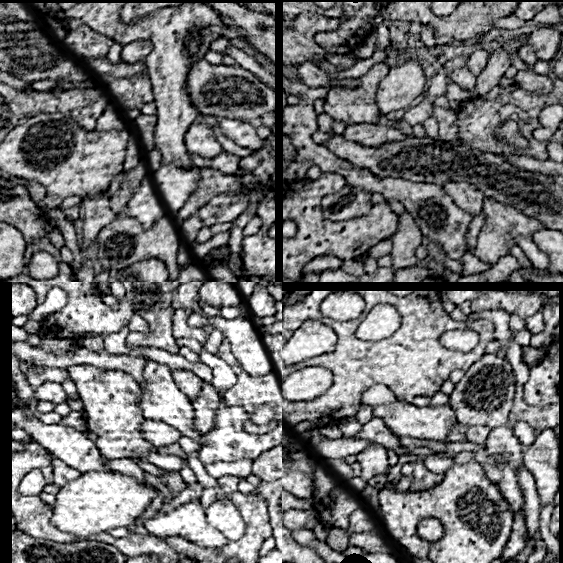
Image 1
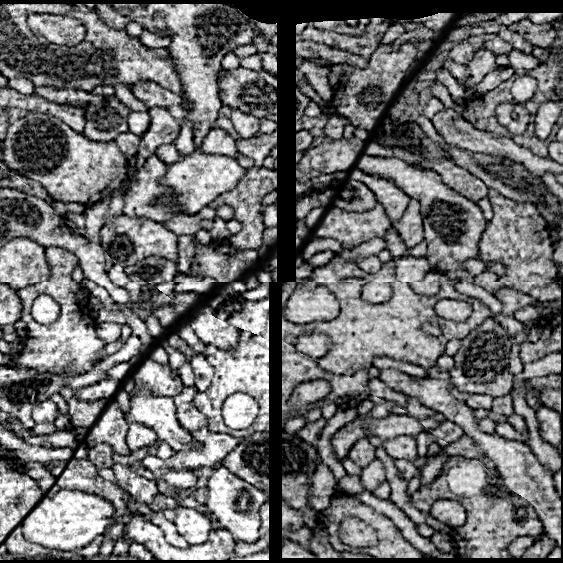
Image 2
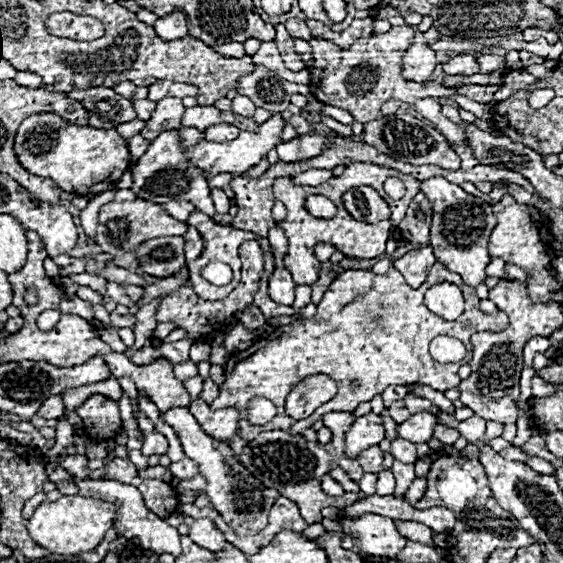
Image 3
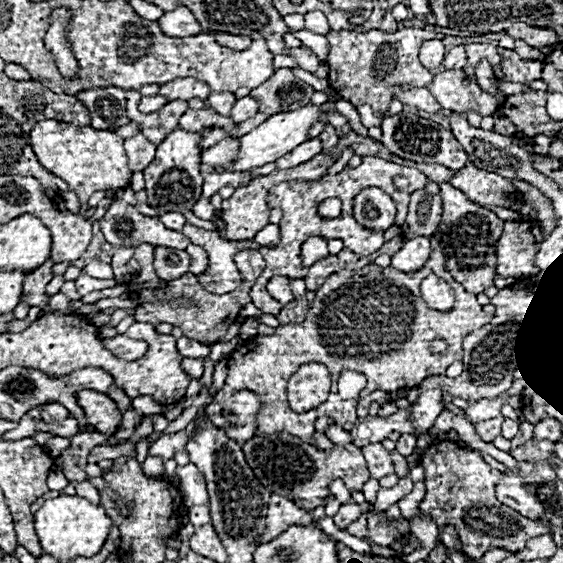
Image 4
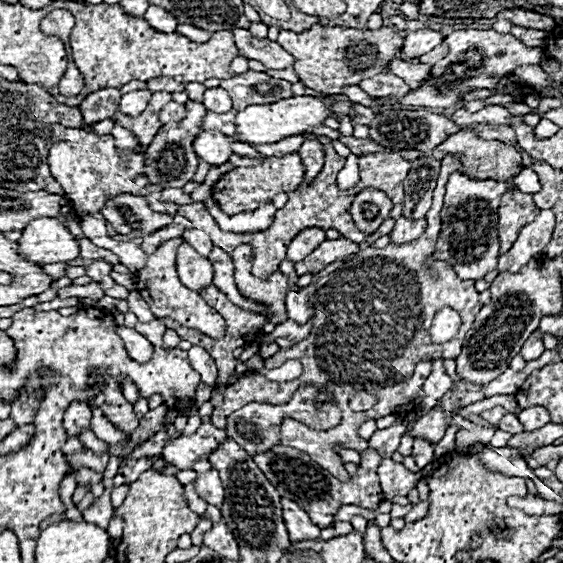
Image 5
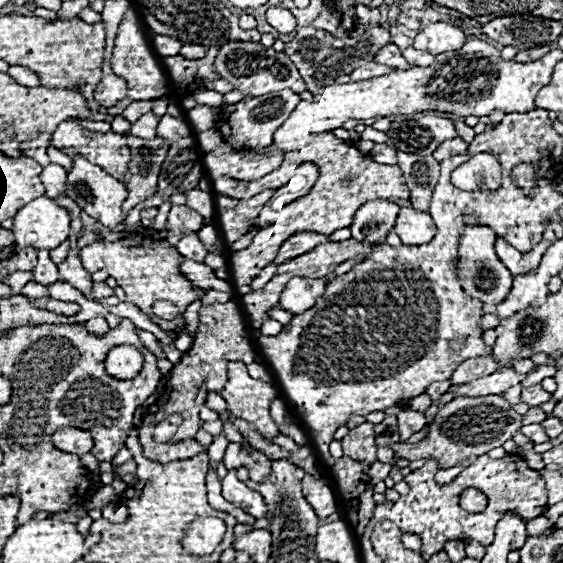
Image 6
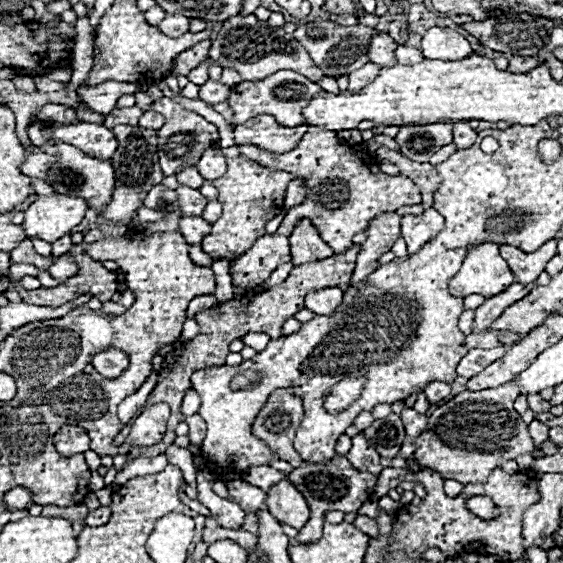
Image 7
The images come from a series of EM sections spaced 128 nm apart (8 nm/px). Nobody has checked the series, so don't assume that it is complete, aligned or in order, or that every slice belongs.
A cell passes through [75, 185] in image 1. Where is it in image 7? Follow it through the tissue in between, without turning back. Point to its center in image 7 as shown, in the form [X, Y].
[96, 139]

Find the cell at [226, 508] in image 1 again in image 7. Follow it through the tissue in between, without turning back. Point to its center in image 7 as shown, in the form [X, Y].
[228, 553]

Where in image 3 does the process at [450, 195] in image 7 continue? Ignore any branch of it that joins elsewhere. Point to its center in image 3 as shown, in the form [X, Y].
[373, 329]

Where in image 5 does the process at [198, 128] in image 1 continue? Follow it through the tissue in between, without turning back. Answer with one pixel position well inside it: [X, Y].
[212, 147]

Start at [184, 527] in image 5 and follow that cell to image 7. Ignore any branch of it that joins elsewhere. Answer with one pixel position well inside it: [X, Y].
[117, 552]

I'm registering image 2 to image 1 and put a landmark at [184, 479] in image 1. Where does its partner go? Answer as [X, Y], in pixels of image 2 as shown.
[149, 481]

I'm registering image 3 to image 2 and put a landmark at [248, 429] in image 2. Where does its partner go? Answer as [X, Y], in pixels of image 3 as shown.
[261, 432]

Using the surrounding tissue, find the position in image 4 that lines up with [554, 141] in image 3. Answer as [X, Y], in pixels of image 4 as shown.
[552, 144]

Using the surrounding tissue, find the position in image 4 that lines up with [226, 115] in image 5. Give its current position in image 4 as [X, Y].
[244, 125]

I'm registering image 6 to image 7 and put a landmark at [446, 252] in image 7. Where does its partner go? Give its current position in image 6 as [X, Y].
[443, 249]

